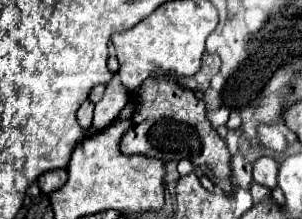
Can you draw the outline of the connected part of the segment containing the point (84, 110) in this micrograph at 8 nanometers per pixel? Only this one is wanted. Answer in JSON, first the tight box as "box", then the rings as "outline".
{"box":[76,99,94,127],"outline":[[[86,99],[86,101],[80,105],[78,113],[76,113],[80,127],[90,127],[90,123],[92,123],[92,111],[94,111],[94,103]]]}

